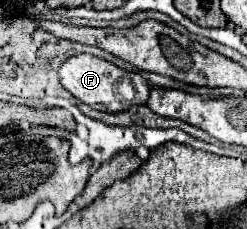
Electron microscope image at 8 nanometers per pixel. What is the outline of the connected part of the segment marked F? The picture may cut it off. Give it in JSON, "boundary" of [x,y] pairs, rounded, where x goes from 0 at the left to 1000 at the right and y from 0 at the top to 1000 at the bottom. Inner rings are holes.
{"boundary":[[[372,236],[291,245],[283,262],[267,262],[267,279],[251,279],[251,297],[243,297],[243,349],[251,349],[251,376],[300,428],[316,428],[324,445],[356,454],[381,480],[413,480],[413,489],[445,489],[445,498],[502,489],[502,480],[526,480],[534,463],[591,454],[607,393],[615,393],[615,376],[567,323],[494,306]]]}

